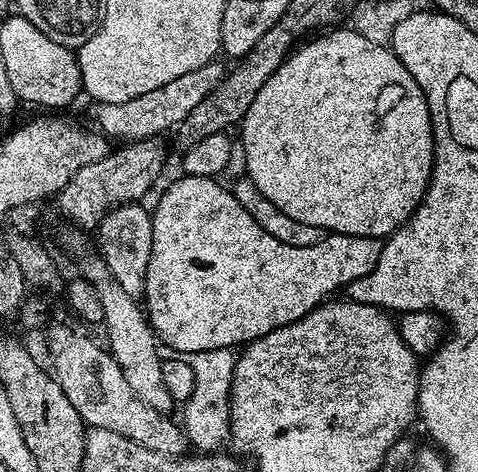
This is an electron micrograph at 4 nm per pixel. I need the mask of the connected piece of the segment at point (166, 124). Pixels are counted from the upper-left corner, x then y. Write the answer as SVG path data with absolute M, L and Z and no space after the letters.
M221 61L208 63L206 67L191 69L191 73L183 73L183 77L175 77L175 81L167 81L167 85L159 85L159 89L151 89L151 93L143 93L143 97L131 97L131 101L122 103L97 103L94 106L93 119L98 123L100 134L110 140L120 141L128 145L141 139L153 136L164 136L164 131L172 132L192 113L197 105L224 77L227 67Z

